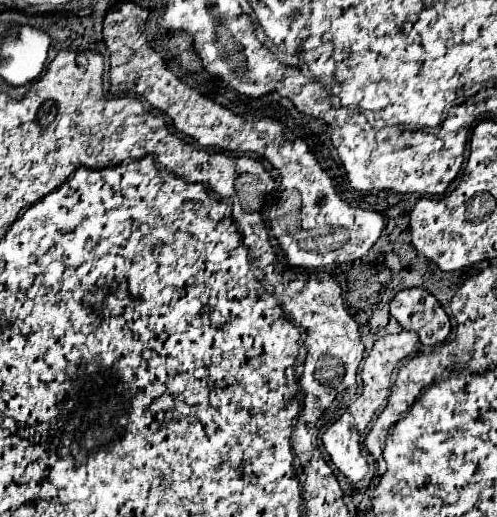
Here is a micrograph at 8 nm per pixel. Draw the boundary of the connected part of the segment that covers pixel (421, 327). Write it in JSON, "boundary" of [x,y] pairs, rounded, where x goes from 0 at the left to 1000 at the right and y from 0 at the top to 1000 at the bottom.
{"boundary":[[[815,557],[787,580],[787,611],[815,634],[843,646],[847,665],[887,665],[903,642],[907,623],[887,588],[851,557]]]}

